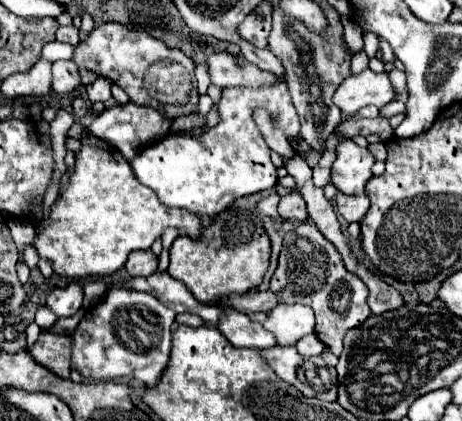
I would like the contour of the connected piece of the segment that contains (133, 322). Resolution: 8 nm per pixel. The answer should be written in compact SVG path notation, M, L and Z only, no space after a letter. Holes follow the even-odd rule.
M112 288L112 290L110 290L110 292L106 294L106 298L104 298L104 300L100 302L100 304L96 304L96 306L94 306L94 308L92 308L92 310L90 310L90 312L88 312L86 316L84 316L84 320L82 320L80 324L78 324L78 328L76 328L76 332L72 334L72 338L74 338L74 354L72 354L72 368L76 368L76 370L78 370L78 372L80 372L80 374L82 374L84 378L88 378L88 380L112 380L112 378L122 378L122 376L130 376L130 378L136 378L136 380L140 380L140 382L144 382L144 384L150 384L150 386L156 386L156 384L160 382L160 378L162 378L162 374L164 374L164 370L166 370L166 366L168 366L168 362L170 362L170 352L172 347L172 331L170 330L170 328L172 328L172 323L174 322L173 316L174 315L172 315L172 310L168 310L168 308L166 308L166 306L164 306L162 302L158 302L158 300L156 300L156 298L152 296L152 294L148 294L146 292L134 292L134 290L124 290L124 288ZM140 316L142 316L142 318L146 318L146 322L148 322L148 324L146 324L146 330L144 330L144 326L140 324ZM142 330L144 330L144 332L146 332L148 336L140 336L140 332L142 332Z

